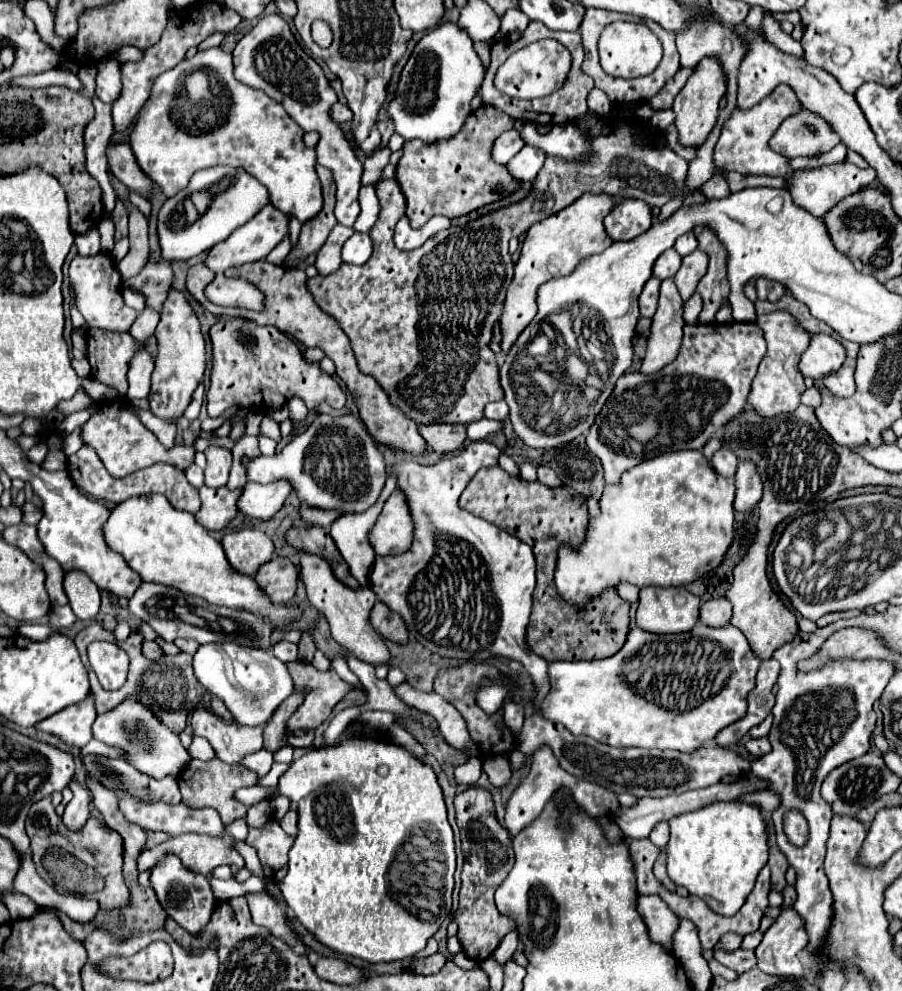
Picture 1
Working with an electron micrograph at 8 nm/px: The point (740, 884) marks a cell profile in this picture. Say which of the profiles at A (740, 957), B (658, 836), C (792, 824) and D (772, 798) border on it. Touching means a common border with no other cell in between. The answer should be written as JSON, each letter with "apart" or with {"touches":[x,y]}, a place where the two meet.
{"A":"apart","B":{"touches":[669,834]},"C":"apart","D":{"touches":[753,804]}}

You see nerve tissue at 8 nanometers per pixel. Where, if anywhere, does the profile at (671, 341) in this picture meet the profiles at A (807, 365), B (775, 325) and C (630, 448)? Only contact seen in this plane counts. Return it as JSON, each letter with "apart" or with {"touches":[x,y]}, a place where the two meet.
{"A":"apart","B":"apart","C":{"touches":[672,360]}}

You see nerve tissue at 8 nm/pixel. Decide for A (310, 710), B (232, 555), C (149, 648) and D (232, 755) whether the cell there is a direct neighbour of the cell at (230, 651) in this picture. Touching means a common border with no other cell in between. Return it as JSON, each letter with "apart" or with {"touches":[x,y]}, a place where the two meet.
{"A":{"touches":[291,676]},"B":"apart","C":"apart","D":{"touches":[248,726]}}

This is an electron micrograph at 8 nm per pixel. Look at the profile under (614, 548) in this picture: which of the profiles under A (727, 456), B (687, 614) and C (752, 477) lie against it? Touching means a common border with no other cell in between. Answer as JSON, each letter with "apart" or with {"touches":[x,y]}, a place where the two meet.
{"A":{"touches":[718,472]},"B":{"touches":[662,586]},"C":{"touches":[735,493]}}

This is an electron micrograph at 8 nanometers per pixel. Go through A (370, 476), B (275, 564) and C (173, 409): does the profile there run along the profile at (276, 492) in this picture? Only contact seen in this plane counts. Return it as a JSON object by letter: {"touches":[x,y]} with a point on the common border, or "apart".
{"A":{"touches":[272,482]},"B":"apart","C":"apart"}

